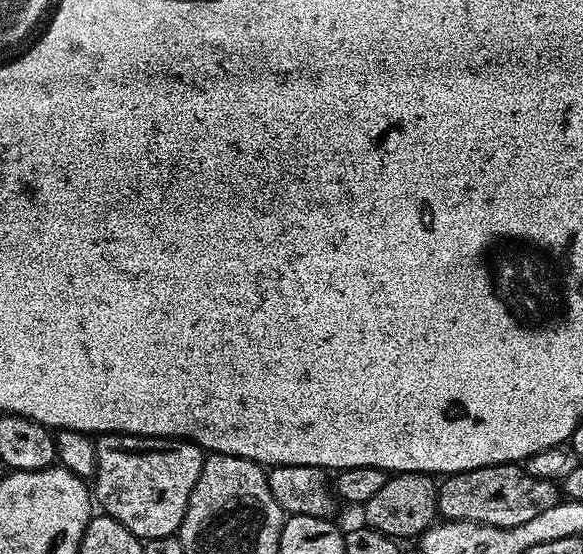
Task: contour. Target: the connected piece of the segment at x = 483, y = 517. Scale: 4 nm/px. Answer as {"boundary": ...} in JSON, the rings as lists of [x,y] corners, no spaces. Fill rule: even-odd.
{"boundary":[[[504,462],[448,475],[437,488],[438,515],[446,522],[477,522],[481,526],[515,528],[547,512],[547,508],[559,501],[558,483],[536,478],[525,468],[521,464]]]}

